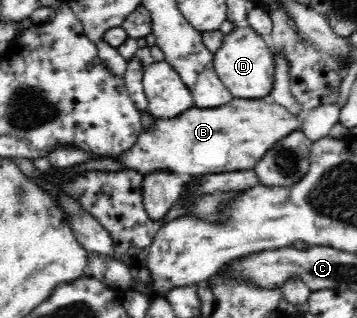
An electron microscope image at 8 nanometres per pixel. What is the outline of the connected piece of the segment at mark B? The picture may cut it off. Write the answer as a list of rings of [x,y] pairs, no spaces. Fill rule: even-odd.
[[[233,98],[219,108],[191,108],[175,118],[155,119],[152,131],[144,131],[139,135],[134,147],[124,152],[119,158],[127,169],[138,170],[141,174],[149,174],[155,170],[170,170],[183,177],[201,174],[235,172],[251,170],[266,155],[267,151],[292,132],[301,131],[303,115],[293,114],[283,106],[274,104],[270,98],[238,99]]]

